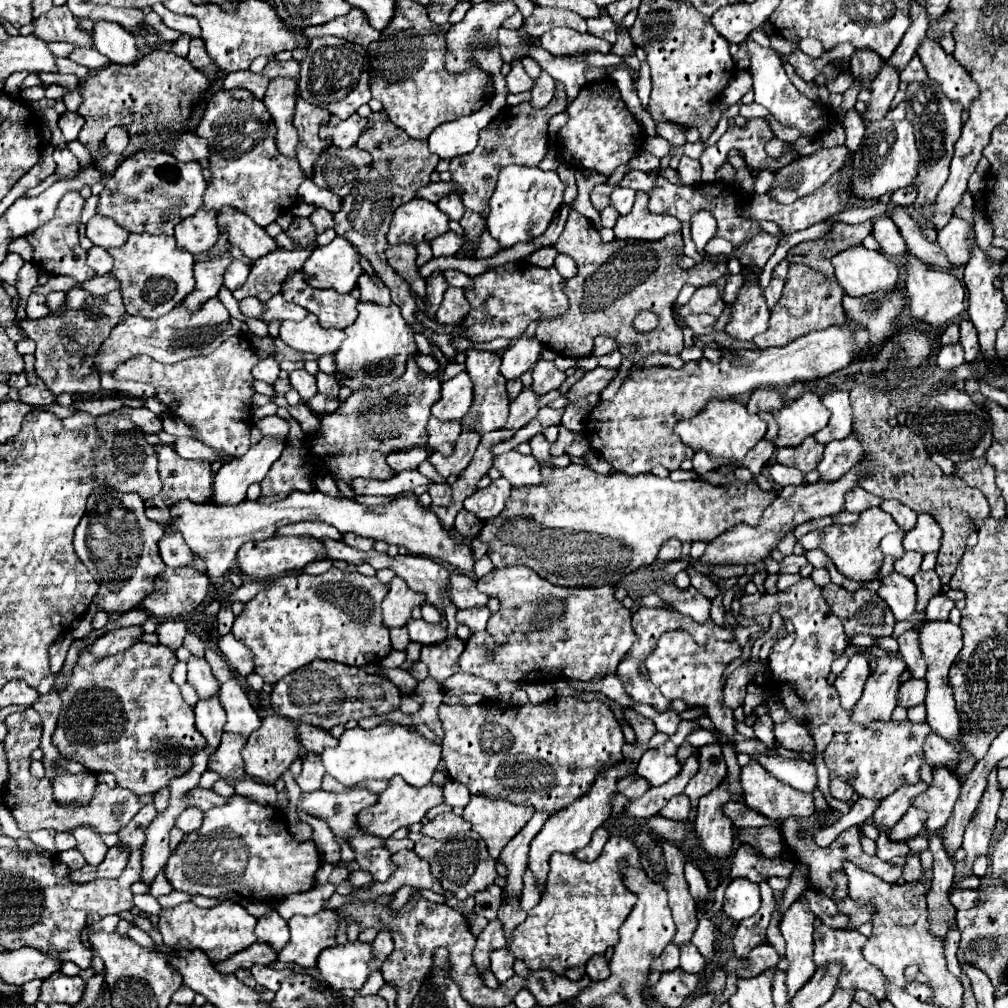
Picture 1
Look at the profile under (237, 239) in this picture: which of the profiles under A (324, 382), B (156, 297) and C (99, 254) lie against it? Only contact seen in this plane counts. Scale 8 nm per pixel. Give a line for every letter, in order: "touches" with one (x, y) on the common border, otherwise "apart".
A: apart
B: apart
C: apart

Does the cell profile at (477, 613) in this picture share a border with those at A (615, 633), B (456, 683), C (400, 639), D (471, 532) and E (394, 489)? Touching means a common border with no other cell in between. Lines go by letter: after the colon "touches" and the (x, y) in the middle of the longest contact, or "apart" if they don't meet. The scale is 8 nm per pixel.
A: touches (485, 626)
B: apart
C: apart
D: apart
E: apart

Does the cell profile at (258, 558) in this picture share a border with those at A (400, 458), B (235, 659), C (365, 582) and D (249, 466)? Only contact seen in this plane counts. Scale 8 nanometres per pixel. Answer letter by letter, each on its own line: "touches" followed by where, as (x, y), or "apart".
A: apart
B: apart
C: touches (280, 576)
D: apart

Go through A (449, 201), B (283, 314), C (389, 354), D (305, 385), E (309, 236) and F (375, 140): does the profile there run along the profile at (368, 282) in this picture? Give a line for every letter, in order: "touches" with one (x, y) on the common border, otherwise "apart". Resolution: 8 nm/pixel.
A: apart
B: apart
C: touches (375, 302)
D: apart
E: apart
F: touches (386, 286)

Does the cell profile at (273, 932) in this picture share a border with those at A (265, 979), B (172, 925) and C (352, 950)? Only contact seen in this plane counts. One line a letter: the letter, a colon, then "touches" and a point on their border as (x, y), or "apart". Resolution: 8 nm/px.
A: apart
B: touches (254, 930)
C: apart

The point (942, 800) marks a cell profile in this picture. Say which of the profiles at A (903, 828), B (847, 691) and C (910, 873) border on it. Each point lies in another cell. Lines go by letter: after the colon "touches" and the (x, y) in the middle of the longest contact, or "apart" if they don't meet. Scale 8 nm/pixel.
A: touches (925, 813)
B: apart
C: apart

